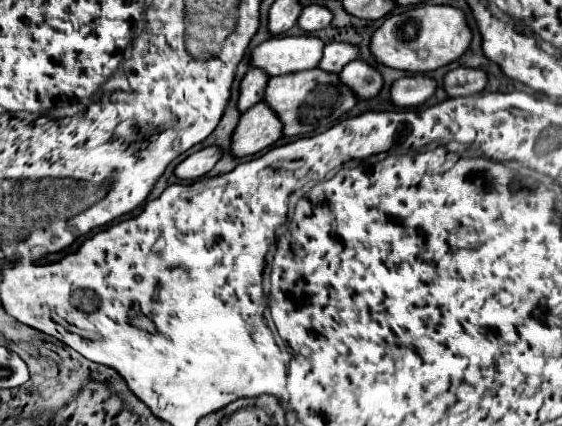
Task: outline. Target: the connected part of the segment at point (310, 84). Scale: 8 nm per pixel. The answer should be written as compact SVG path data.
M315 67L301 73L271 77L265 87L263 103L267 103L273 109L273 113L277 113L277 117L281 119L283 137L309 137L337 123L341 115L353 109L357 99L345 85L341 85L335 73L325 73Z

